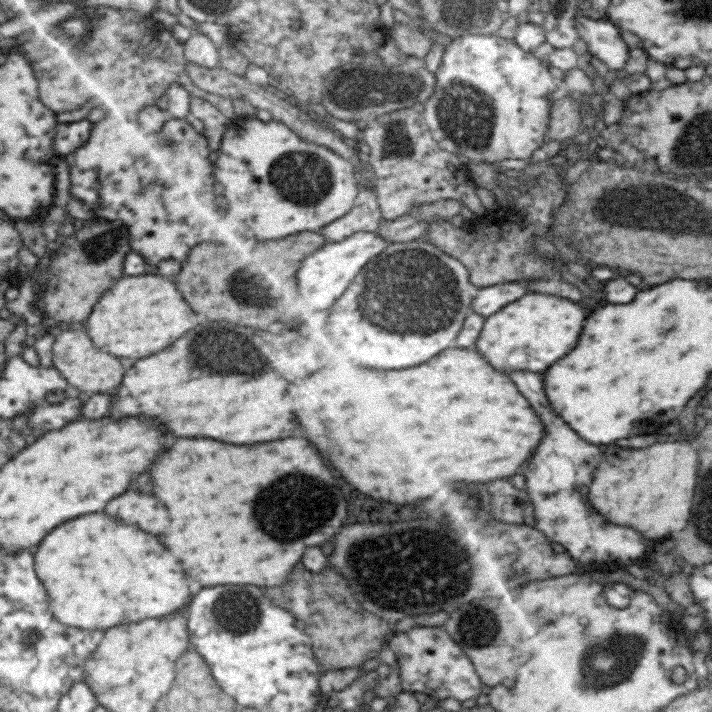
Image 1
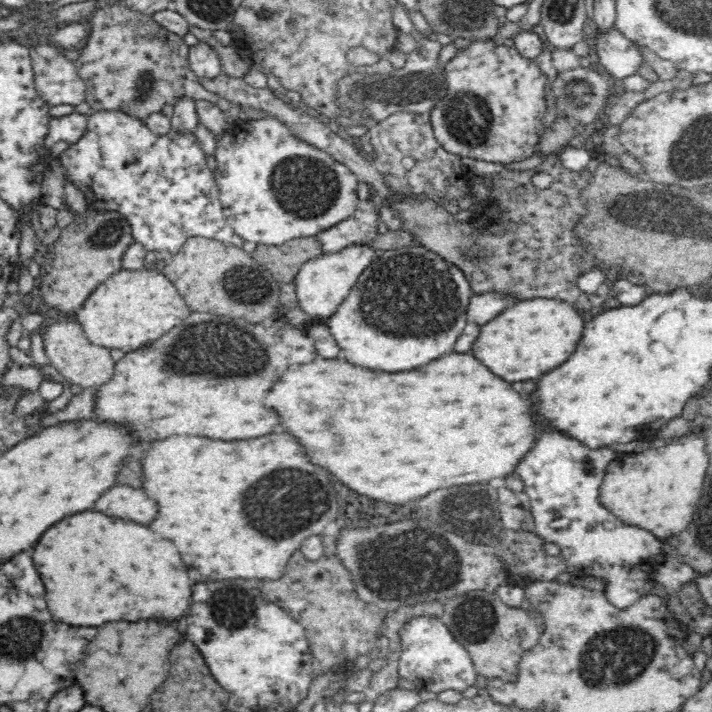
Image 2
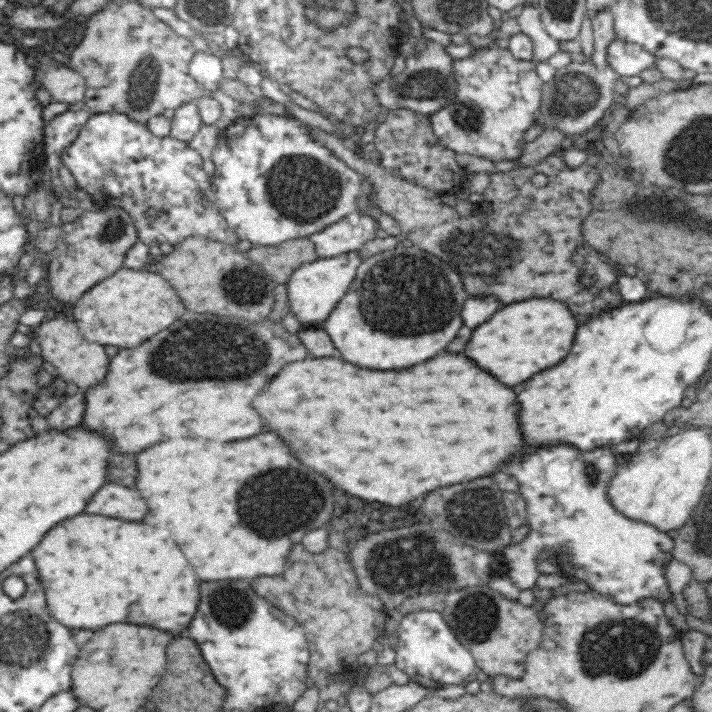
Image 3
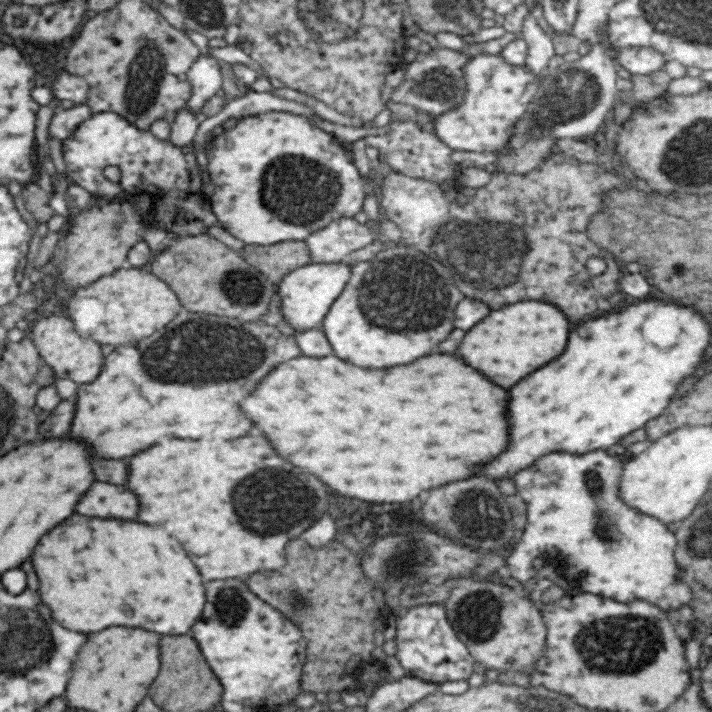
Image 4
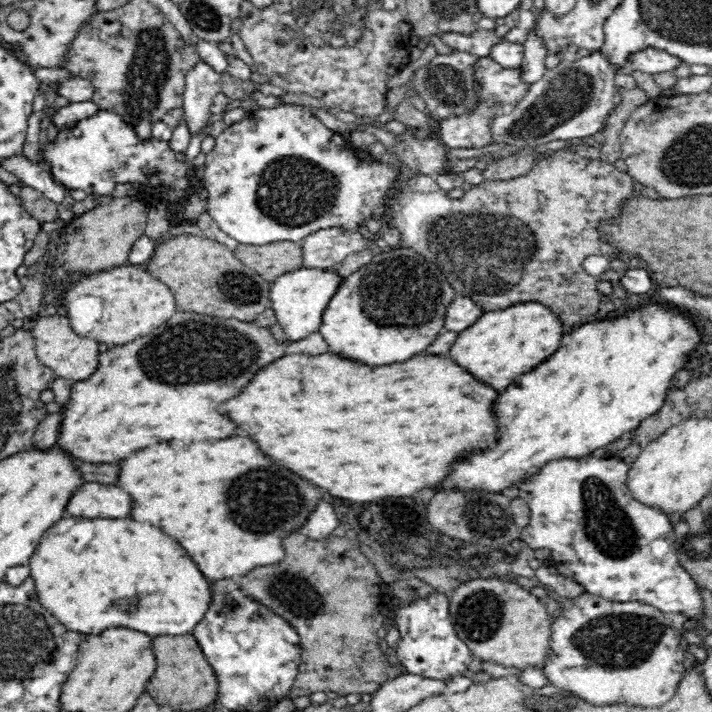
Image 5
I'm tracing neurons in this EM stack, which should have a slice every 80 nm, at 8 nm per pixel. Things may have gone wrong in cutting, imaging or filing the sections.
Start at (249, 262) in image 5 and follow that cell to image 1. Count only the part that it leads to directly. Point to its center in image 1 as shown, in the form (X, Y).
(285, 256)

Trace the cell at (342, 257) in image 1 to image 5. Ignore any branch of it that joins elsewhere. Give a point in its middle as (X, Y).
(300, 298)

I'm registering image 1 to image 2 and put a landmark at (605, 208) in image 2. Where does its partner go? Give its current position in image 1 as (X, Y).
(601, 203)

